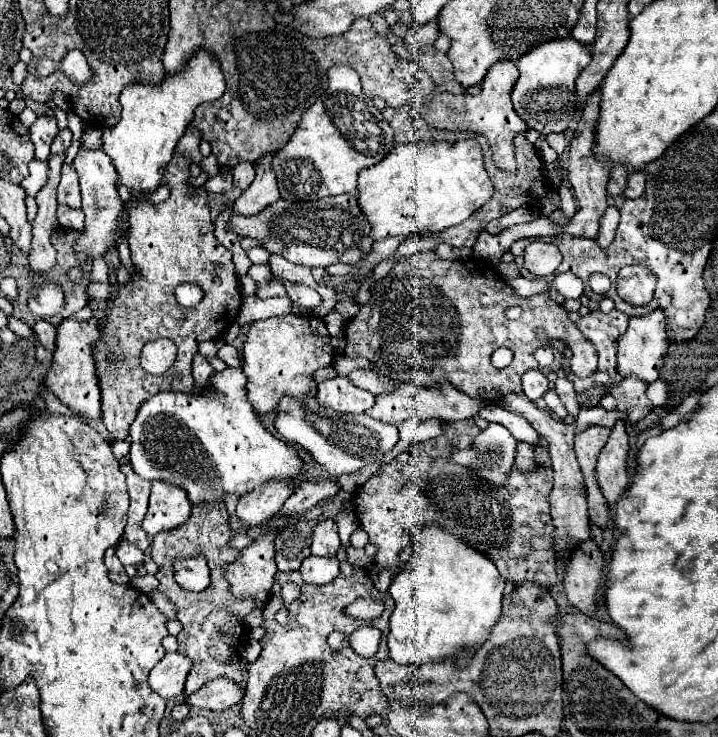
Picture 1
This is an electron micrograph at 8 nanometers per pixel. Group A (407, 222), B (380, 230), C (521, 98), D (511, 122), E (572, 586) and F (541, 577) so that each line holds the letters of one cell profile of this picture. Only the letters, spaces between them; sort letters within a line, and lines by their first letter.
A B
C
D
E
F

